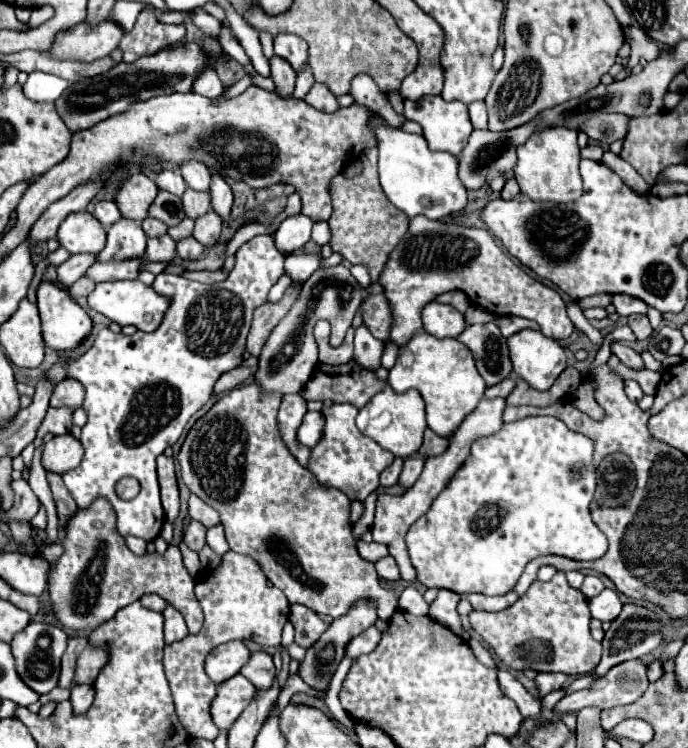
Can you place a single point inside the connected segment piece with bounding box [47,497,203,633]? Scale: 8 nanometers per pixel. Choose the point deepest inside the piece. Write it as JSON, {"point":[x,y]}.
{"point":[96,575]}

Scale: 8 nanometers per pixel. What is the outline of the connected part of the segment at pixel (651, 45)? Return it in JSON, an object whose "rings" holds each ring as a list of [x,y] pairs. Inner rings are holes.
{"rings":[[[629,25],[627,29],[629,29],[629,41],[627,43],[630,45],[631,53],[625,70],[629,75],[631,70],[639,63],[641,57],[645,57],[647,61],[653,61],[657,57],[659,45],[653,39],[649,39],[639,25]]]}

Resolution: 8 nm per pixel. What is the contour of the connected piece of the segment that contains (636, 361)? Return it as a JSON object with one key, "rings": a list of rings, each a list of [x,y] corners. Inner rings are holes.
{"rings":[[[613,341],[613,343],[611,343],[611,353],[617,355],[627,367],[633,367],[633,369],[641,369],[641,367],[643,367],[643,359],[641,359],[641,355],[635,353],[631,347],[621,345],[619,341]]]}

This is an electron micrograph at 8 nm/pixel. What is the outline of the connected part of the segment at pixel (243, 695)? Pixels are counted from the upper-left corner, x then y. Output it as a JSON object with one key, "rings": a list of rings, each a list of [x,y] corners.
{"rings":[[[241,673],[233,679],[227,679],[217,687],[217,697],[211,703],[213,723],[221,731],[229,731],[245,707],[255,699],[257,689]]]}

